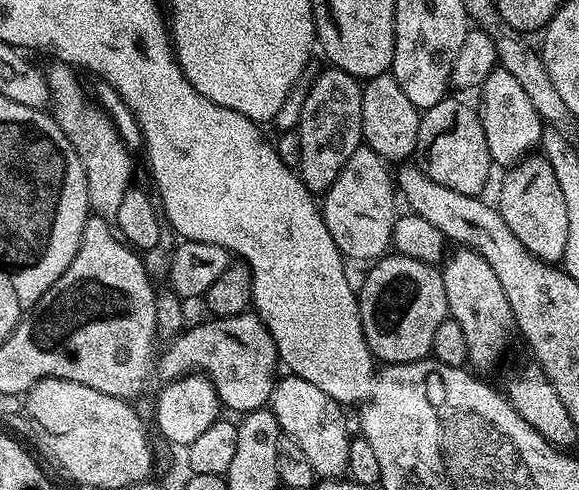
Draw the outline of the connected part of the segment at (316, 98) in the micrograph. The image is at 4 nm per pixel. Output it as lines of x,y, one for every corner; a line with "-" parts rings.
330,65
319,72
308,91
296,130
300,139
300,163
296,170
302,184
315,197
329,191
336,177
340,177
348,157
363,146
362,89
363,84
354,76

